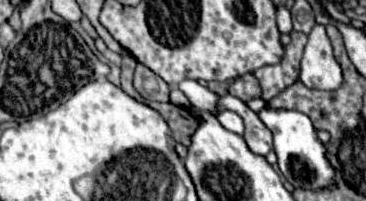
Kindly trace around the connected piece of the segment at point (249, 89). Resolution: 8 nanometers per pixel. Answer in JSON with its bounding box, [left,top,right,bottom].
[230,74,260,100]

